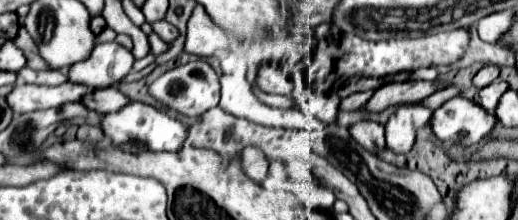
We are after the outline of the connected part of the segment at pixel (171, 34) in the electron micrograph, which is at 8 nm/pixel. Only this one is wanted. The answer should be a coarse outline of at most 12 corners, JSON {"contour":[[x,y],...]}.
{"contour":[[153,23],[155,31],[165,43],[173,43],[179,37],[171,23]]}

